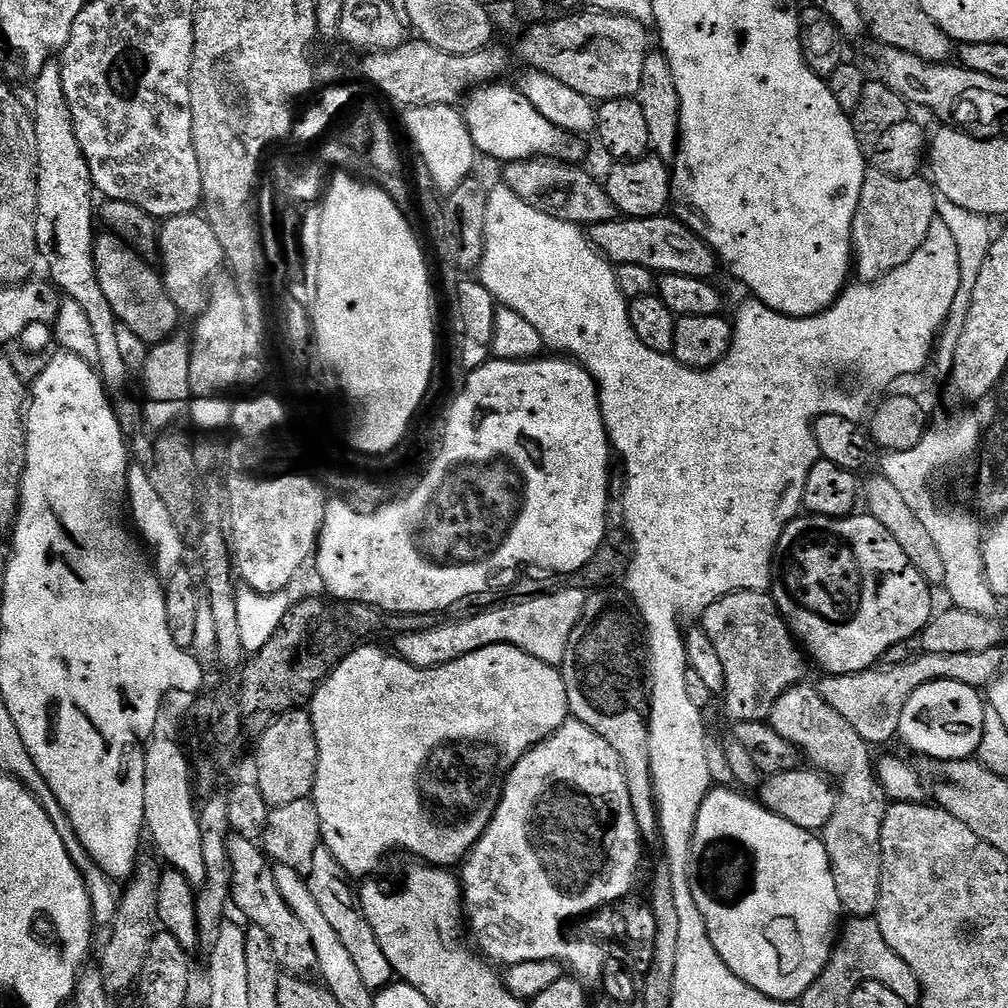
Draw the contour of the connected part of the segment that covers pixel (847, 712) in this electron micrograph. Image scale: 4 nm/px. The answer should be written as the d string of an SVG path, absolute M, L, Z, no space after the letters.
M1003 647L970 654L930 654L921 651L920 656L904 660L893 668L873 666L865 672L845 676L825 675L818 687L822 698L826 698L826 702L830 702L830 706L834 706L834 710L838 710L838 714L842 714L842 718L846 718L846 722L850 722L850 726L858 730L858 734L869 746L888 744L900 735L902 710L906 710L906 702L910 694L914 694L914 690L932 680L953 680L977 690L987 689L1005 671L1004 651Z

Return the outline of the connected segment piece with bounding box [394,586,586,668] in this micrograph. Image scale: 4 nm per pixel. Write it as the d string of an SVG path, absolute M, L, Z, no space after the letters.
M565 586L561 592L528 596L525 600L516 600L513 604L500 604L497 608L485 607L476 616L466 618L462 622L438 626L434 630L402 634L395 637L394 652L415 668L437 668L466 654L474 654L474 650L482 650L486 646L509 644L538 658L538 662L559 666L566 658L570 634L574 634L574 626L578 626L585 606L585 589Z

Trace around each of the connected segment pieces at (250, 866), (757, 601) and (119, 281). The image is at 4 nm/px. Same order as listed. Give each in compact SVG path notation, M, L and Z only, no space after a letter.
M229 835L227 838L228 865L231 868L231 903L249 921L251 927L262 929L270 938L274 946L274 958L279 962L281 969L289 976L299 976L301 978L309 975L308 971L316 968L316 955L314 954L314 944L310 942L310 934L306 931L306 926L302 926L298 916L294 914L288 906L282 894L278 891L278 884L274 882L274 868L264 849L255 840L247 840L241 836Z
M735 592L722 597L703 612L702 627L726 670L722 699L732 722L767 721L774 702L805 679L805 653L768 592Z
M107 235L96 237L96 270L102 294L106 294L117 321L130 326L130 330L147 340L149 345L169 339L177 331L178 313L174 302L170 302L166 294L161 273L155 267L152 269L150 265L143 264L140 261L143 259L119 236Z

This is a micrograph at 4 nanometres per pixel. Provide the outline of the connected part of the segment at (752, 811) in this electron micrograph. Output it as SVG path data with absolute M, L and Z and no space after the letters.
M728 786L713 787L698 810L694 836L690 842L690 866L688 867L690 890L694 894L694 902L698 902L698 911L701 912L702 918L706 918L708 937L710 942L714 942L714 950L718 950L722 962L726 962L726 966L730 966L730 970L734 970L734 974L738 974L738 978L742 978L742 982L754 986L754 990L766 994L770 999L796 1002L814 982L814 978L818 978L818 974L822 974L826 962L832 957L832 950L838 939L838 925L841 923L842 909L838 898L838 886L834 886L830 858L826 854L823 839L817 833L802 830L798 826L794 826L794 822L786 822L786 818L774 814L753 797L752 801L748 797L751 795L740 790L731 792L732 790Z

